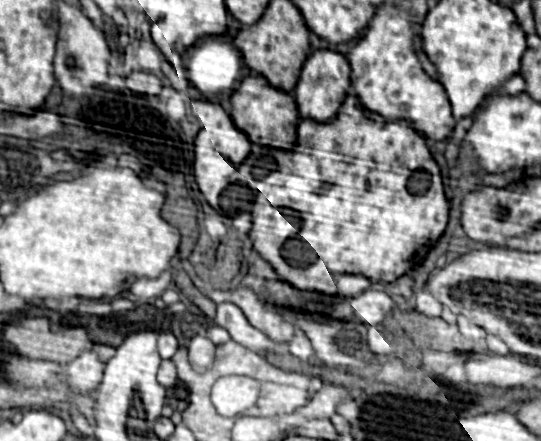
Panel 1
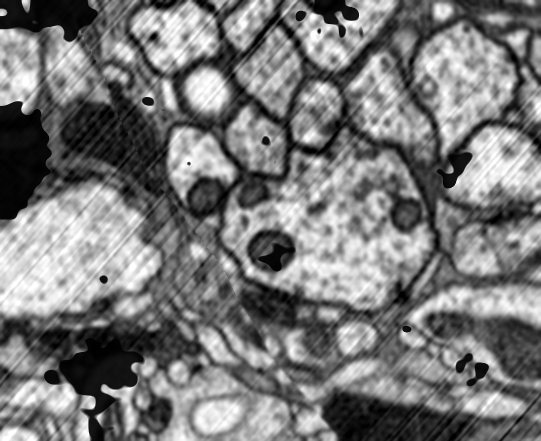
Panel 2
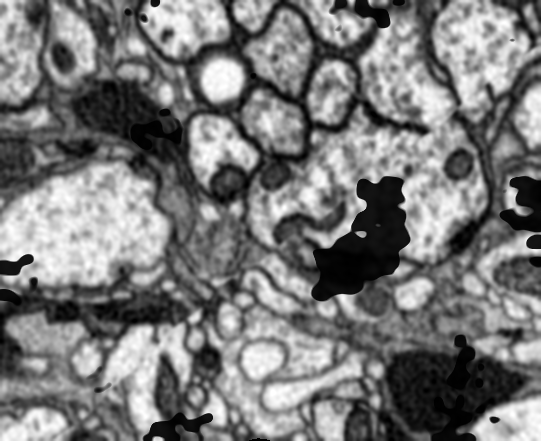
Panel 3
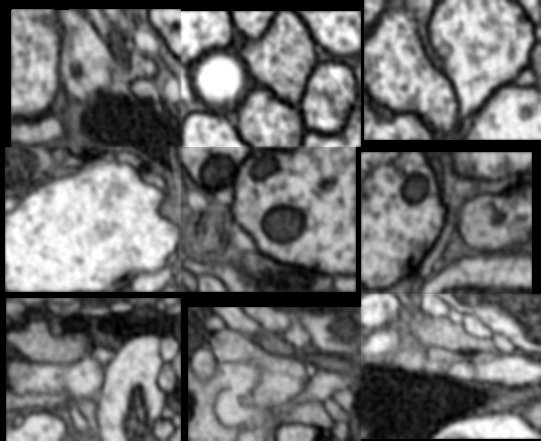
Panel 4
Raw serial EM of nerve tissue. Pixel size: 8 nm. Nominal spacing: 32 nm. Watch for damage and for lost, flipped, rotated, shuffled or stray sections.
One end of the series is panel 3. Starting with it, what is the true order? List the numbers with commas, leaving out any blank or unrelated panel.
3, 1, 4, 2

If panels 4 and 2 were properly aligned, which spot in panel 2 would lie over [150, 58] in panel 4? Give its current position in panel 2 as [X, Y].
[127, 68]

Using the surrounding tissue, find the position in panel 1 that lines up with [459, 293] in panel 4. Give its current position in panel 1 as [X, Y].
[463, 288]

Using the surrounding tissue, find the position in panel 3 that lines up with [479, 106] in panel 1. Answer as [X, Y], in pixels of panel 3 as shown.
[516, 87]

